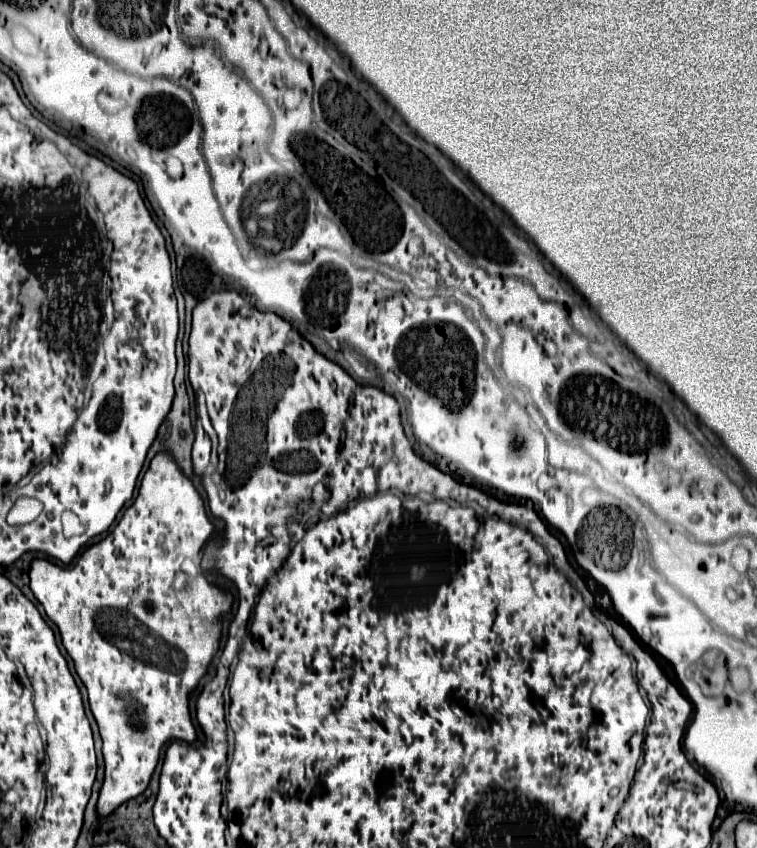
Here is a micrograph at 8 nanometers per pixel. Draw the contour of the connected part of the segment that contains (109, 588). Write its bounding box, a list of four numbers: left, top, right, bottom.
[31,453,231,819]

